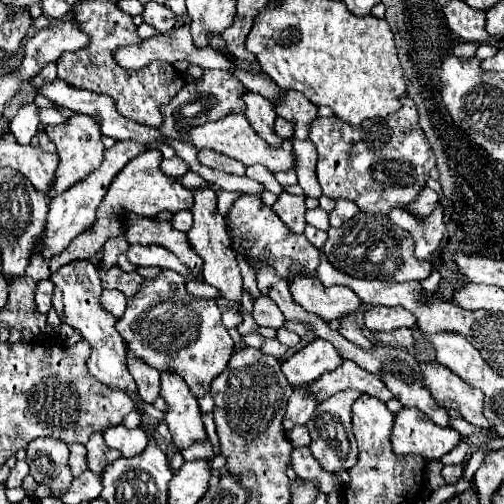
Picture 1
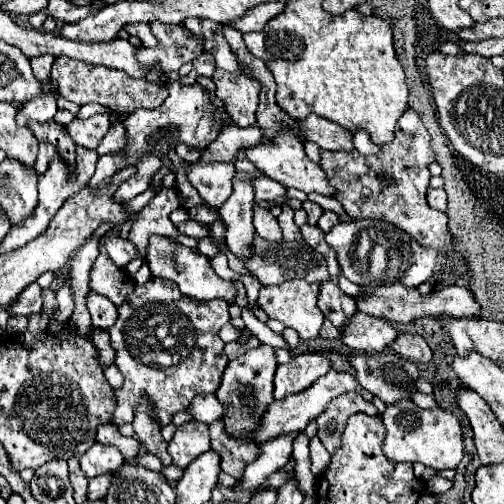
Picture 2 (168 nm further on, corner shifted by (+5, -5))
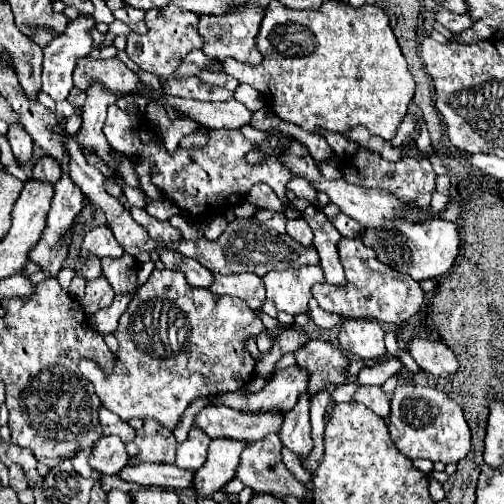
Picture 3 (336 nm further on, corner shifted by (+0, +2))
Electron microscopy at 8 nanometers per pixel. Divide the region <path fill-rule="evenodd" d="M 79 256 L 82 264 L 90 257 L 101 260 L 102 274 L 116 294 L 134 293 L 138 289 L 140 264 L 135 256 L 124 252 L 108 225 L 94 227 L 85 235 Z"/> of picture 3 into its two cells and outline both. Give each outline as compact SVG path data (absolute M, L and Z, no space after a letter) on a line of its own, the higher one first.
M108 225L94 227L83 239L83 245L79 251L82 264L88 262L88 258L103 259L104 257L119 258L124 254L122 244L115 239L113 231Z
M124 252L122 257L104 257L100 260L102 274L105 275L116 294L136 292L140 264L135 260L135 256Z

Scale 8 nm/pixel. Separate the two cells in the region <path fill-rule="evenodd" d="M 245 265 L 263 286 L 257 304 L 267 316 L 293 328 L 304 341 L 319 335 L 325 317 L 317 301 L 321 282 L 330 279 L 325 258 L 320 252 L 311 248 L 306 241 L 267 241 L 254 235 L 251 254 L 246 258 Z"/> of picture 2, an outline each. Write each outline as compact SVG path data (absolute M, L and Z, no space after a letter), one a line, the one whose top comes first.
M254 235L251 254L246 258L245 265L262 286L275 286L292 279L302 279L311 283L321 283L330 279L324 256L306 244L306 241L295 242L283 239L281 242L267 241Z
M292 279L275 286L263 286L258 297L258 306L270 318L279 320L288 328L293 328L299 338L307 341L316 338L325 322L324 313L318 306L318 296L321 283L306 282L302 279Z

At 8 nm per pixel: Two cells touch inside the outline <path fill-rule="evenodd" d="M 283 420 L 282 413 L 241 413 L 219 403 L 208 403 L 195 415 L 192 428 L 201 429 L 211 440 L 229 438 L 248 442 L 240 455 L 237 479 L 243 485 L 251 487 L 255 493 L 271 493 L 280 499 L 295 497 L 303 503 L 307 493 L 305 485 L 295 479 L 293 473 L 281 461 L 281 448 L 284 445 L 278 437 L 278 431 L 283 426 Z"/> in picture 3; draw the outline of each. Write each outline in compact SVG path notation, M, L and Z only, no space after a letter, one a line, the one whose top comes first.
M208 403L193 421L192 428L201 429L209 438L229 438L254 442L283 426L282 413L241 413L219 403Z
M270 433L263 439L248 442L245 450L241 452L236 477L243 485L251 487L255 493L271 493L271 495L275 495L280 499L295 497L295 499L303 503L307 489L305 489L305 485L295 479L293 473L281 461L281 448L283 446L278 433Z

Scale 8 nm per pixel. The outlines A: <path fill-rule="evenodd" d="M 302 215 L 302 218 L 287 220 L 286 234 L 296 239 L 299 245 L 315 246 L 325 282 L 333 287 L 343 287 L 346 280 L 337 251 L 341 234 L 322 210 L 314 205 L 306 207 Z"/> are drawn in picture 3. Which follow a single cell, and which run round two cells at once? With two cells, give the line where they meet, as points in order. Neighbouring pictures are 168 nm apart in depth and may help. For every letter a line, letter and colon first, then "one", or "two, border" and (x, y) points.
A: two, border (301, 218), (311, 229), (313, 235), (311, 242), (313, 245)

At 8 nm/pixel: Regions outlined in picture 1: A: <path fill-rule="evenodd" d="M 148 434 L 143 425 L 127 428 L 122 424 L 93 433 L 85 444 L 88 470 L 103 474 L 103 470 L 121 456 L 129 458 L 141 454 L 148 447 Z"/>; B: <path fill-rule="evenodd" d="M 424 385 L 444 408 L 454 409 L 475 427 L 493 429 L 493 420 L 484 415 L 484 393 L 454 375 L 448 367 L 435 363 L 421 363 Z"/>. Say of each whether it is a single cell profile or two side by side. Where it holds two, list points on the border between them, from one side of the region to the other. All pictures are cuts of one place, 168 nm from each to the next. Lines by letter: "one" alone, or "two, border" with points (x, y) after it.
A: two, border (102, 431), (104, 441), (109, 446), (116, 448), (122, 455)
B: one

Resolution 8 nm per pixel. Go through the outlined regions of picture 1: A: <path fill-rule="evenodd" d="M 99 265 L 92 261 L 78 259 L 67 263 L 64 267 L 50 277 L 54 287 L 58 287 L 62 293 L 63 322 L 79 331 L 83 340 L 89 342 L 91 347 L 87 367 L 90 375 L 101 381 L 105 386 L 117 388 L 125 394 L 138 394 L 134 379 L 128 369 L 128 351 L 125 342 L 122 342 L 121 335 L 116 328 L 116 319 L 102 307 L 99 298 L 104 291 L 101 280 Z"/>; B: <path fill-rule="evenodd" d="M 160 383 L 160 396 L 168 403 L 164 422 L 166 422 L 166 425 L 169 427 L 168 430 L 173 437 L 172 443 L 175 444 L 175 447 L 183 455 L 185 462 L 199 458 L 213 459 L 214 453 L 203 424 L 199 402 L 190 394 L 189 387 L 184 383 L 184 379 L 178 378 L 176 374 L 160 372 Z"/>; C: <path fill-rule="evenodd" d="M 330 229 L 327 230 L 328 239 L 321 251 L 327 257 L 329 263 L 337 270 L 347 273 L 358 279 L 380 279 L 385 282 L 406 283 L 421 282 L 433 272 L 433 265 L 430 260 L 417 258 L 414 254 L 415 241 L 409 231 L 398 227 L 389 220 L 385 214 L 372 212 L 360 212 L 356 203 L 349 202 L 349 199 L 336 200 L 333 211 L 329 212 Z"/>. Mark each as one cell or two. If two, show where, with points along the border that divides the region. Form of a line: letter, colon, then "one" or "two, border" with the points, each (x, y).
A: one
B: two, border (207, 440), (195, 442), (180, 452)
C: two, border (360, 212), (357, 212), (337, 227), (330, 228)

